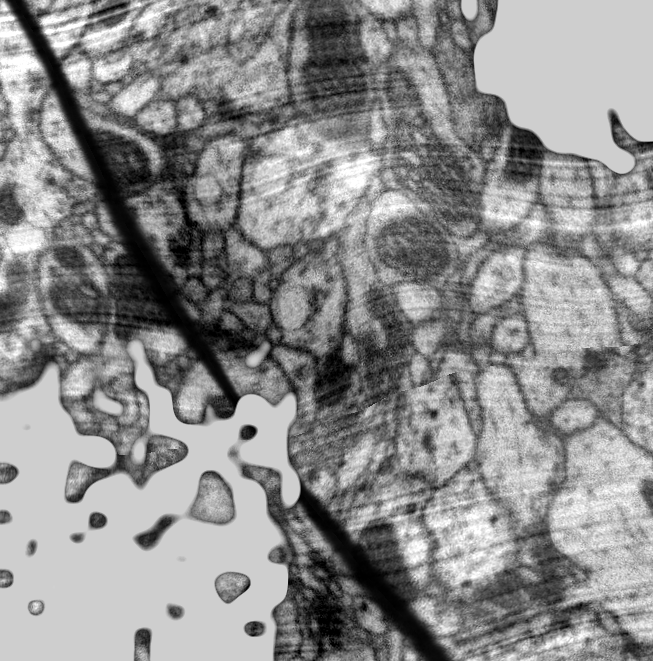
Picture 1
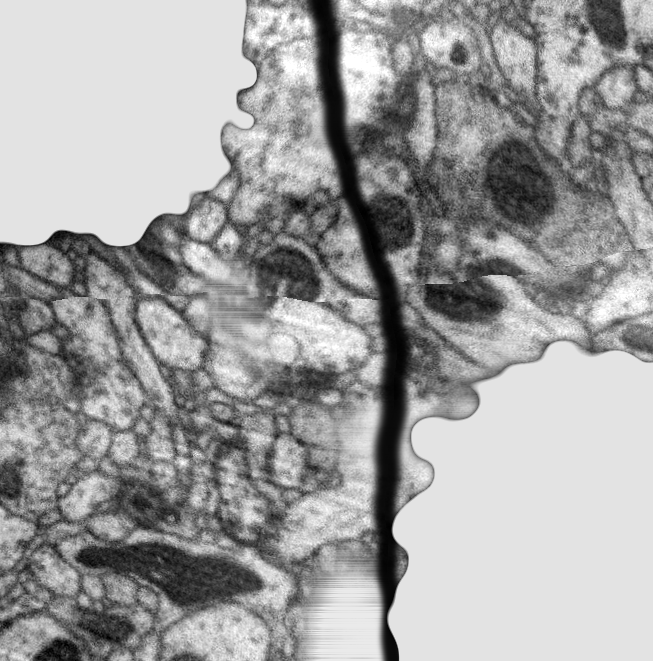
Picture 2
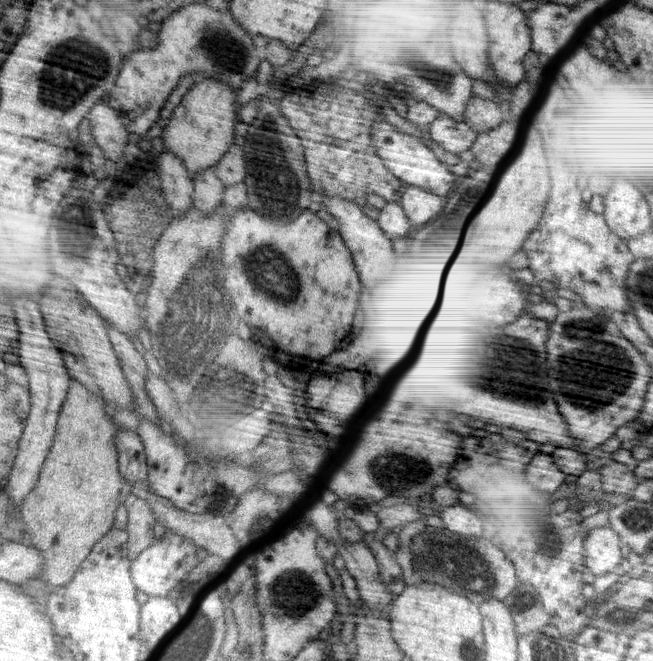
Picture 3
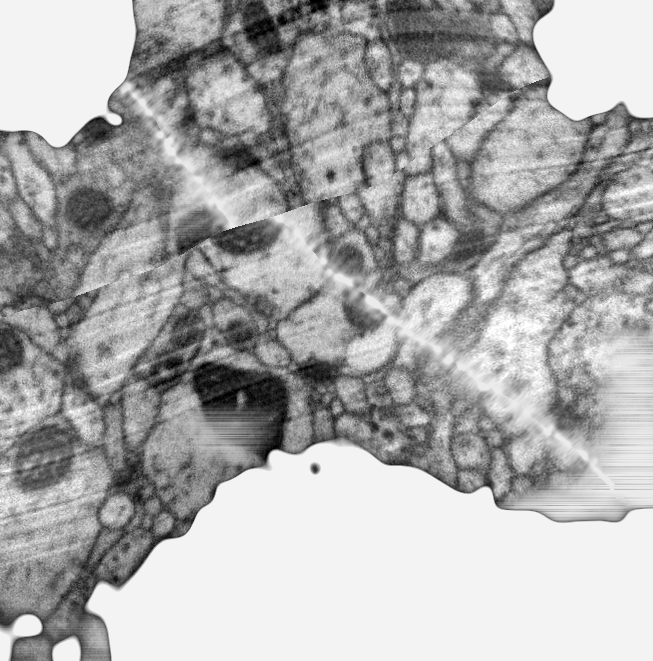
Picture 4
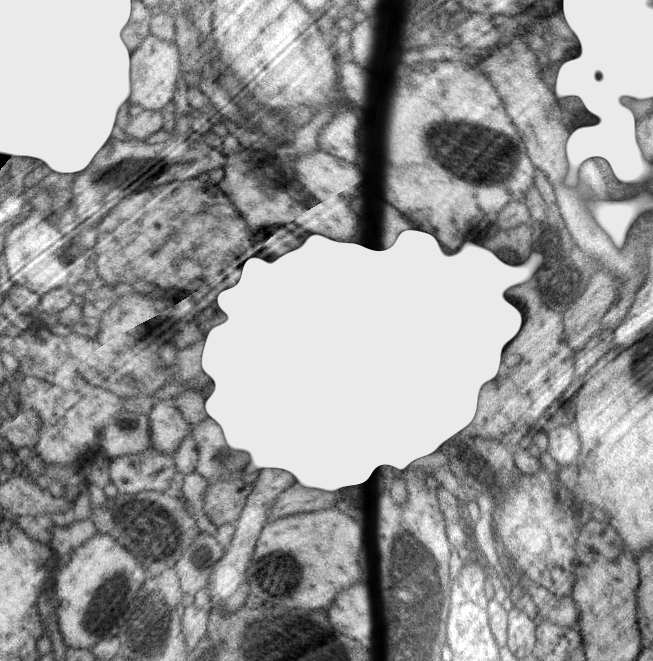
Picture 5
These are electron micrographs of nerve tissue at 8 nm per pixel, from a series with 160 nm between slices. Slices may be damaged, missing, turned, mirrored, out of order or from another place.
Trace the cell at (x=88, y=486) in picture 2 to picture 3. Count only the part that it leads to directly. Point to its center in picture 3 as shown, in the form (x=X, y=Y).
(x=604, y=547)

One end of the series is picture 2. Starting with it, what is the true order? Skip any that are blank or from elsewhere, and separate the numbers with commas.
2, 4, 5, 3, 1

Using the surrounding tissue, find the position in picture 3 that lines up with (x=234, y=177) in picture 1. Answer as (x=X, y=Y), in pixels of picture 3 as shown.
(x=363, y=262)

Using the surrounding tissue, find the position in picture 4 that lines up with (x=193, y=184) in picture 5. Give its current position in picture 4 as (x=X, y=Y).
(x=598, y=299)

